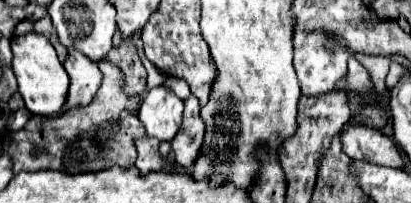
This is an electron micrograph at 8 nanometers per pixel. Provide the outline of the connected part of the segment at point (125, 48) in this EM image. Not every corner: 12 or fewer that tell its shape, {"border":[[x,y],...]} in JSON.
{"border":[[131,39],[107,55],[123,71],[125,93],[141,93],[147,85],[145,67]]}

